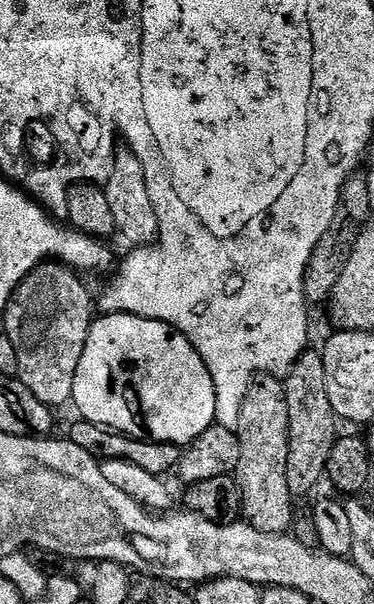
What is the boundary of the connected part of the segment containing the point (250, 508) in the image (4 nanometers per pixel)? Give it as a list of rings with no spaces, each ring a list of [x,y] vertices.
[[[256,375],[251,381],[247,397],[243,397],[243,409],[239,409],[239,465],[235,478],[243,493],[243,519],[255,529],[280,535],[290,530],[293,523],[295,500],[287,489],[287,453],[289,452],[289,418],[285,384],[275,375]]]

